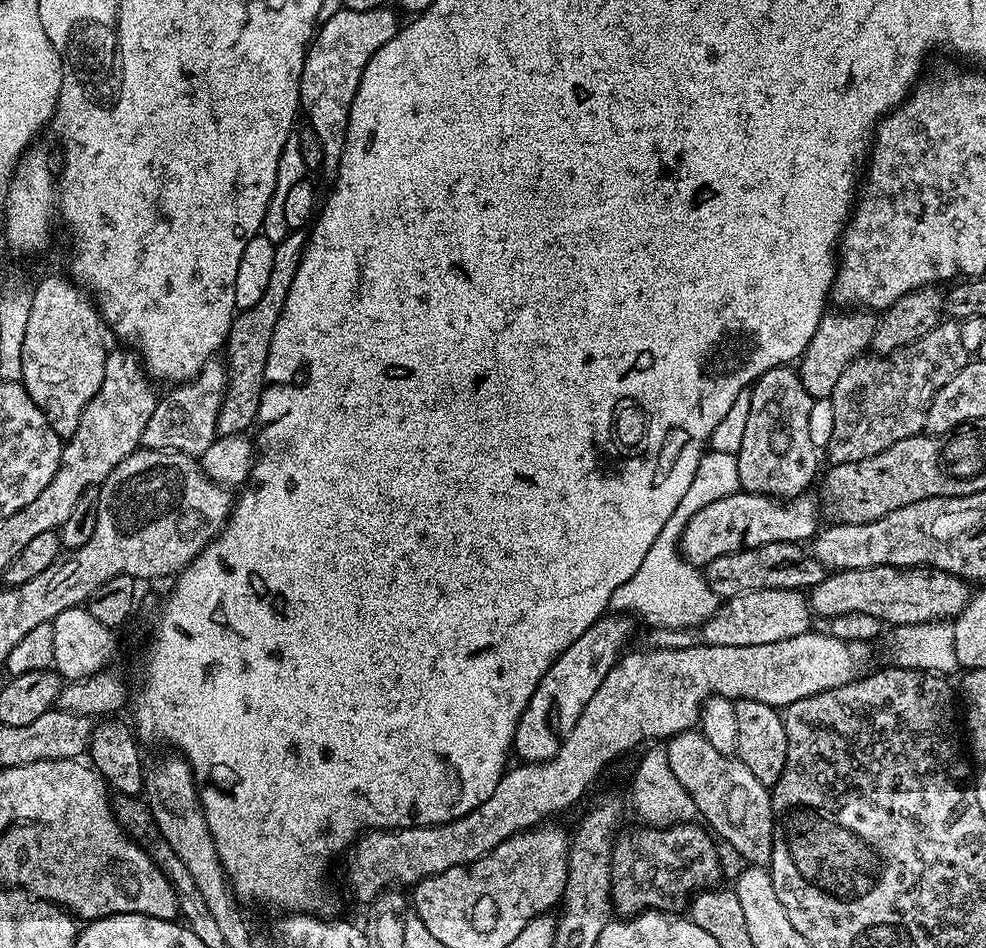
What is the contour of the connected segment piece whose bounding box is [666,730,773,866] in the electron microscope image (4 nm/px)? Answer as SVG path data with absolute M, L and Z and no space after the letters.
M700 730L677 732L667 741L666 749L670 770L681 786L689 792L701 817L708 819L707 827L721 841L725 840L738 855L752 866L768 866L772 863L772 798L769 785L758 782L750 770L735 755L724 755L707 741Z

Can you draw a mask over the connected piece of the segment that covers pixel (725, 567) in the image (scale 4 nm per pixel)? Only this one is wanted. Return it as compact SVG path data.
M770 542L757 548L741 548L738 552L722 554L722 558L714 558L714 562L703 565L702 575L708 583L709 590L717 598L736 596L746 591L775 588L811 590L815 584L824 580L826 569L817 560L811 558L800 560L800 549L799 543L790 542Z

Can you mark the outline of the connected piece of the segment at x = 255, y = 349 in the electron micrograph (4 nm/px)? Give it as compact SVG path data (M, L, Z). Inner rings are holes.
M292 230L285 240L275 241L274 264L271 267L270 282L260 302L250 309L241 311L232 321L226 341L226 375L228 389L224 392L224 400L218 410L217 433L221 436L236 436L247 433L248 427L256 424L258 406L264 389L264 374L268 370L270 354L270 338L274 338L278 318L282 316L282 306L286 302L286 294L290 294L290 285L294 283L294 274L298 274L298 266L304 257L306 236L303 231Z

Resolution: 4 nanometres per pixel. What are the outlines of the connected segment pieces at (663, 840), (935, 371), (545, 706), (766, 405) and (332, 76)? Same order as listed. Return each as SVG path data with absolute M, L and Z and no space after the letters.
M675 823L661 828L639 826L629 836L621 835L613 843L612 906L617 917L663 909L671 900L691 897L715 881L712 879L720 872L717 841L698 824Z
M941 322L930 334L918 338L914 342L900 348L897 352L887 354L865 354L859 356L846 370L842 370L842 378L838 378L838 386L834 386L832 409L834 410L834 434L830 434L830 442L826 455L832 464L849 464L870 458L874 454L882 454L894 442L902 442L902 438L918 436L924 432L926 414L930 410L930 402L934 402L934 394L950 382L970 362L970 353L962 346L962 334L959 323Z
M628 614L601 616L590 630L586 630L586 634L582 634L582 638L578 638L552 663L550 670L546 670L516 727L514 752L521 756L521 761L539 762L558 754L565 738L574 730L582 710L586 710L586 702L594 698L598 686L602 686L602 678L610 674L625 651L624 643L632 636L632 623L633 617Z
M795 367L766 370L750 389L746 434L735 453L740 488L777 498L805 495L816 476L818 449L810 442L810 410L814 398L802 386Z
M341 7L334 14L334 18L323 21L317 27L312 43L307 45L302 66L302 78L300 79L300 107L303 115L308 115L307 127L312 128L314 135L320 139L322 154L324 155L323 171L335 174L340 170L342 150L346 146L346 126L348 125L348 111L354 102L354 94L358 94L358 82L362 82L362 74L374 58L374 54L398 31L396 16L390 10L391 7L375 8L374 10L350 10Z

